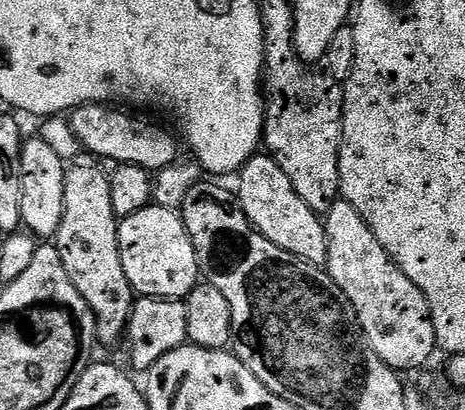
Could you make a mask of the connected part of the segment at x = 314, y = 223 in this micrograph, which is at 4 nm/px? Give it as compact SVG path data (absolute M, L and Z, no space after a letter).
M266 152L256 153L243 165L239 178L237 201L245 216L265 236L273 240L277 248L297 256L312 266L322 267L327 260L327 228L324 219L297 196L289 176L275 162L274 157Z

